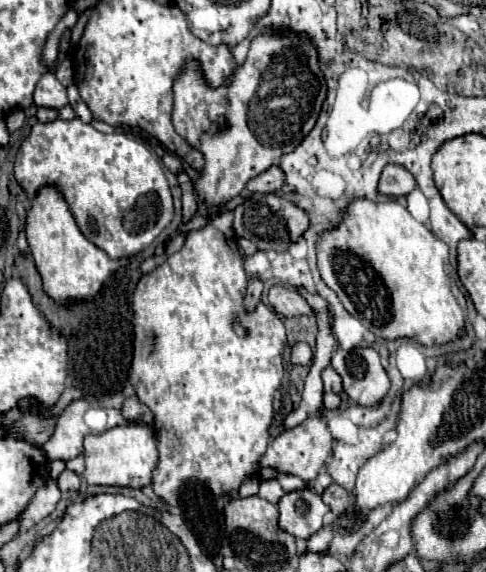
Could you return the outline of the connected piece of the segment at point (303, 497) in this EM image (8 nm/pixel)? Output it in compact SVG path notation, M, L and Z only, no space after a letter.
M311 488L285 492L279 500L279 526L295 538L309 538L323 526L329 508Z

